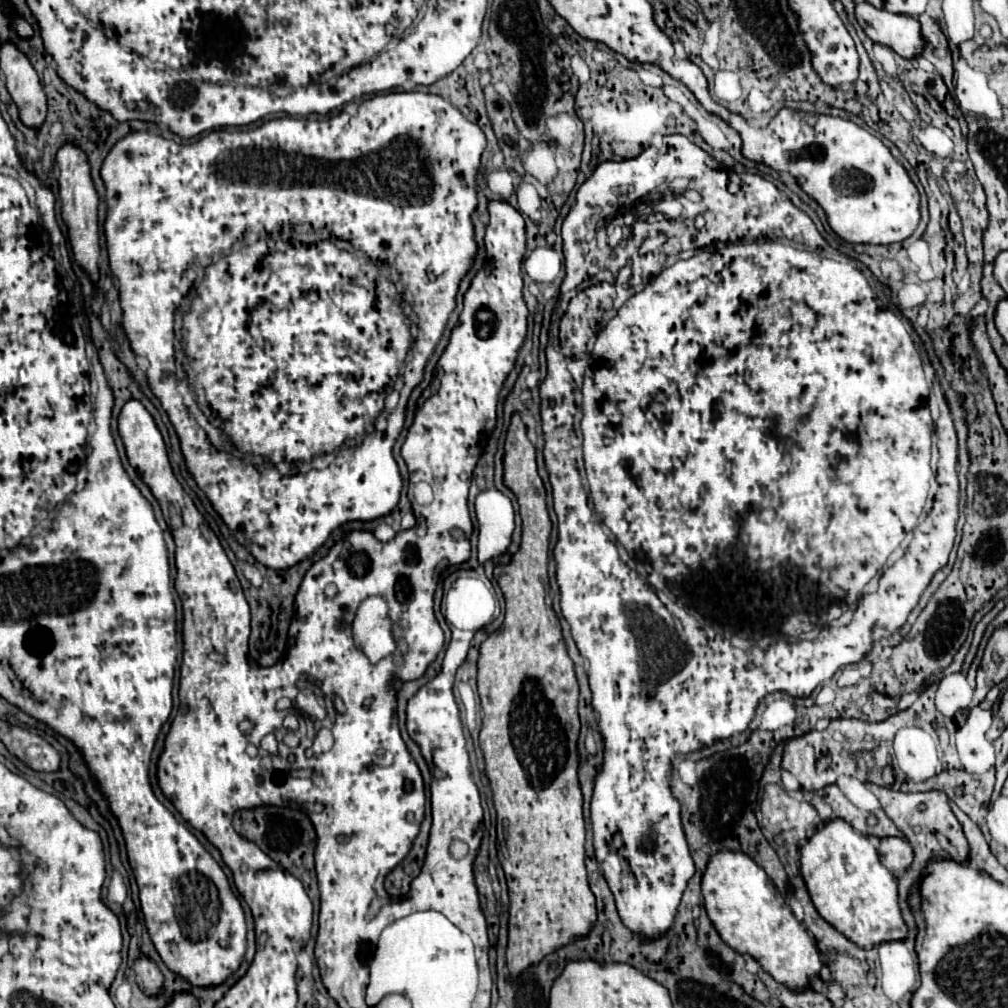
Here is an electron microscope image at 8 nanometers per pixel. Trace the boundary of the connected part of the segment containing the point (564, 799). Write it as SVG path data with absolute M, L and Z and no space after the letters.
M513 413L511 425L505 437L503 455L503 483L509 487L519 503L523 521L519 551L507 565L495 565L495 579L505 595L505 621L503 625L481 643L477 661L477 685L483 707L483 725L479 733L479 745L485 755L485 771L493 791L493 805L499 823L505 823L505 849L507 859L499 857L507 875L509 887L509 947L507 969L515 979L525 967L539 963L549 951L587 935L597 919L595 899L587 883L585 871L585 823L583 823L583 799L577 781L577 737L579 715L577 699L579 685L573 669L573 661L563 645L561 627L551 607L549 579L547 579L547 549L551 535L551 521L545 505L545 487L535 465L535 447L527 439L525 425L519 413Z

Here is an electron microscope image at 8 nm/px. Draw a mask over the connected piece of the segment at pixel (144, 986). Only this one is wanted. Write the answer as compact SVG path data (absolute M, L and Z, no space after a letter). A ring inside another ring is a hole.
M149 957L135 959L133 973L135 973L135 979L137 979L137 983L139 983L139 987L141 987L143 993L157 995L161 991L163 975L161 975L159 967L155 965L155 961L151 961Z

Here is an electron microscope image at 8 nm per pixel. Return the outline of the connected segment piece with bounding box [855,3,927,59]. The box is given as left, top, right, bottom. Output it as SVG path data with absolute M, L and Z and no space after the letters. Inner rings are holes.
M857 3L855 15L863 31L875 43L891 47L903 59L915 59L923 55L927 39L923 37L921 23L917 19L907 15L893 15L869 3Z

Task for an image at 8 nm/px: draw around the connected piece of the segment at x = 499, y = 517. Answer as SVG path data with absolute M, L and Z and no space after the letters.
M497 489L481 491L475 499L475 515L479 523L479 563L507 551L513 533L513 505Z

